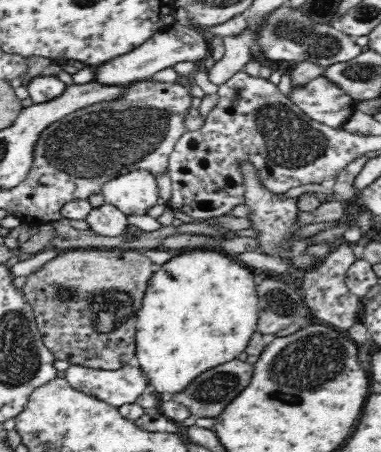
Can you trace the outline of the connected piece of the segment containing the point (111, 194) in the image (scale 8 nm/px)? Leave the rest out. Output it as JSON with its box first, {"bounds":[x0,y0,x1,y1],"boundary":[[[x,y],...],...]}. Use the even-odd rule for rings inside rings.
{"bounds":[101,169,160,216],"boundary":[[[139,169],[108,180],[101,194],[107,204],[116,206],[127,216],[147,214],[160,197],[156,175]]]}

